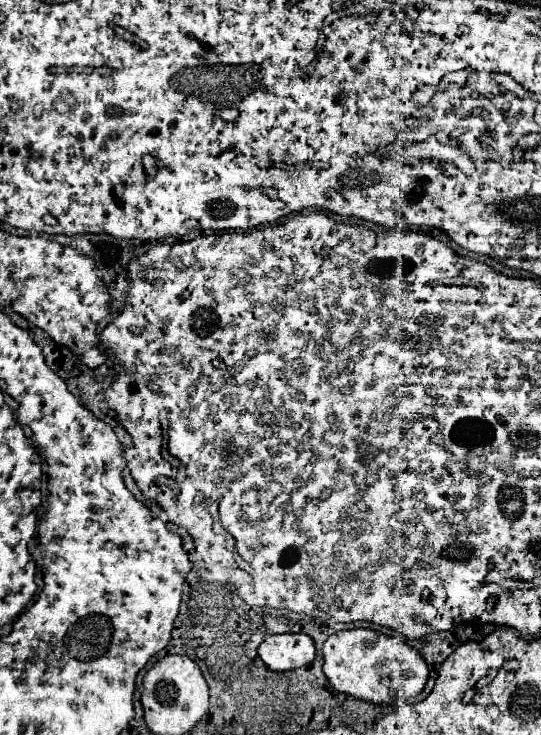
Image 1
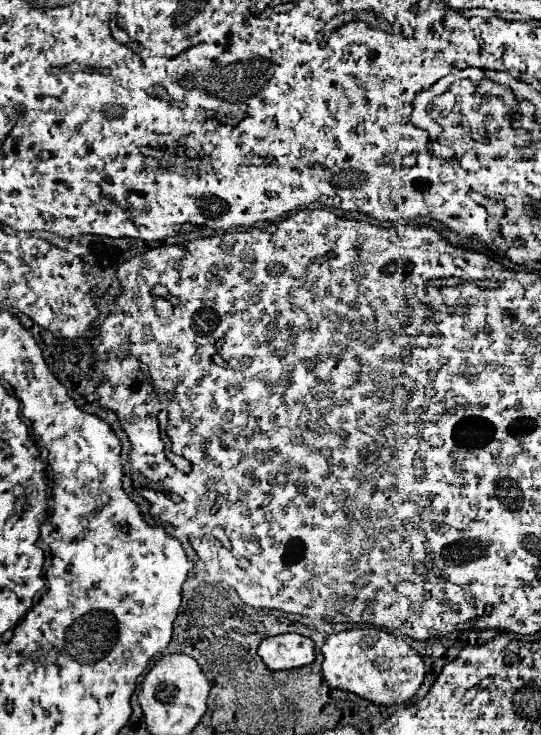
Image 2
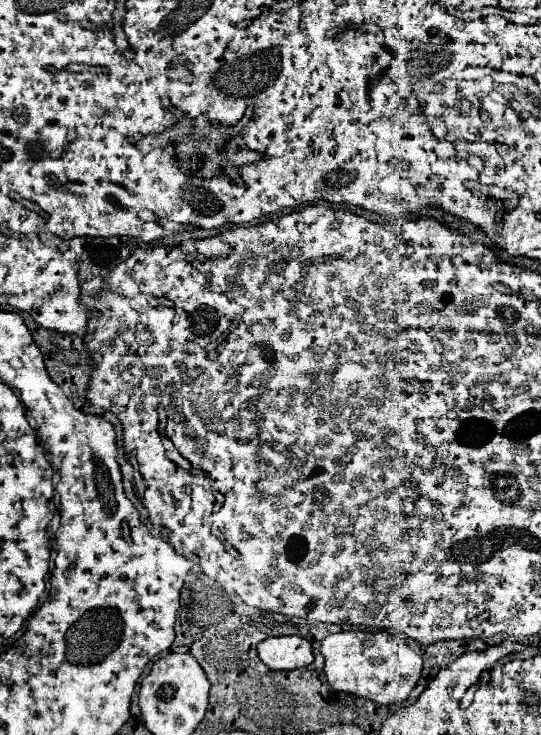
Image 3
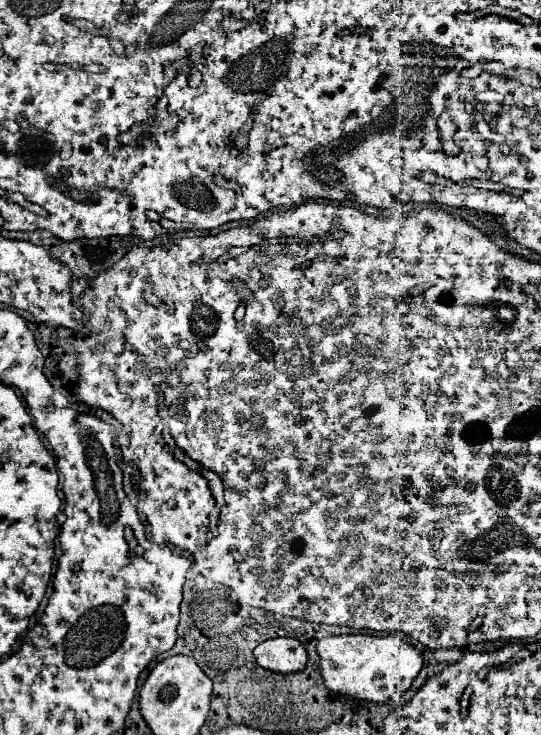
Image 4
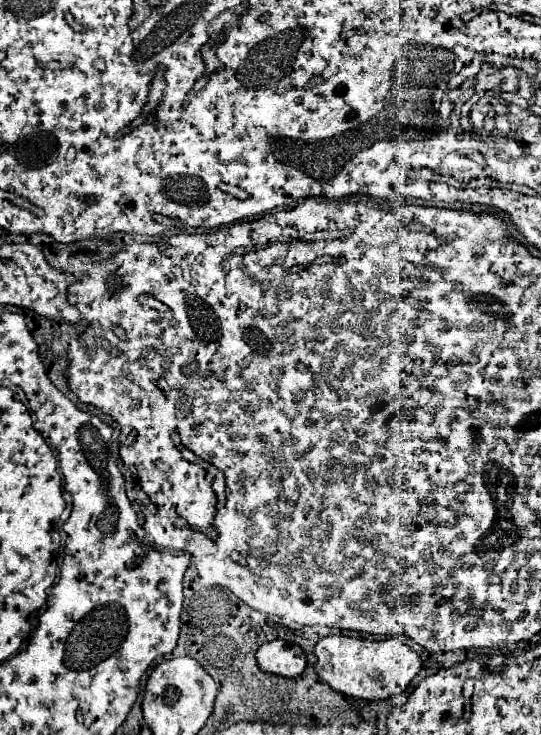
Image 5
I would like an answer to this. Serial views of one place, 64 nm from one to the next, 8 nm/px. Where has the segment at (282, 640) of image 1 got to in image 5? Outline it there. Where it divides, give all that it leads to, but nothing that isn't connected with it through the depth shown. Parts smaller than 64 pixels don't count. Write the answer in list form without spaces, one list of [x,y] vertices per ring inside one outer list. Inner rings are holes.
[[[272,640],[262,644],[256,650],[256,660],[260,670],[294,678],[300,676],[306,668],[306,654],[300,646],[284,642],[284,640]]]

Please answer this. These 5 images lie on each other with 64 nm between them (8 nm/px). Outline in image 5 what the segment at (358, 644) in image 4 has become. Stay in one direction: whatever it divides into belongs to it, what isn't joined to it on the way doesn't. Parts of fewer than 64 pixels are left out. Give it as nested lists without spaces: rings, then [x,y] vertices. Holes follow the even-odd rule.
[[[326,636],[314,646],[318,658],[318,676],[336,692],[362,698],[362,700],[384,700],[396,696],[408,688],[412,678],[422,670],[420,656],[400,642],[398,638],[352,638],[352,636]]]

